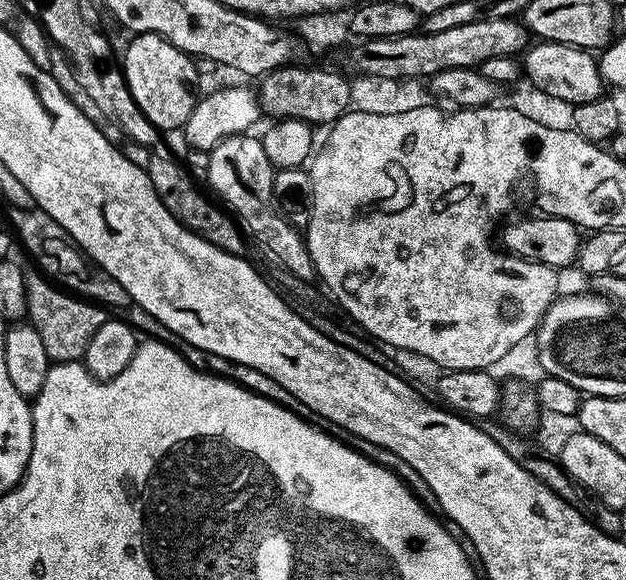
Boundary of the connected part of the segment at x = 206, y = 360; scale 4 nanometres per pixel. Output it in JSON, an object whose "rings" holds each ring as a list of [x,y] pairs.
{"rings":[[[189,349],[187,357],[196,369],[208,371],[214,377],[227,377],[231,381],[236,381],[244,389],[249,389],[251,392],[259,394],[260,397],[266,397],[268,401],[274,401],[277,405],[282,405],[284,409],[291,411],[296,417],[302,417],[307,424],[319,431],[323,431],[328,437],[334,437],[336,441],[342,441],[344,445],[351,447],[356,453],[361,453],[368,461],[372,461],[373,464],[382,465],[383,468],[391,470],[392,473],[397,474],[408,485],[413,496],[426,509],[430,511],[439,510],[439,499],[435,499],[435,491],[431,491],[431,487],[427,487],[427,483],[423,483],[423,479],[419,475],[419,471],[415,471],[415,467],[403,463],[403,459],[399,459],[399,455],[395,455],[391,451],[387,451],[383,447],[379,447],[375,443],[371,443],[367,439],[363,439],[359,435],[339,427],[335,423],[331,423],[331,419],[311,411],[311,407],[307,407],[302,401],[295,399],[295,395],[291,395],[291,391],[287,391],[287,387],[279,387],[279,383],[275,383],[275,379],[267,379],[267,375],[263,375],[263,371],[255,371],[255,367],[247,367],[243,363],[235,363],[231,359],[223,359],[219,355],[209,355],[198,349]]]}

